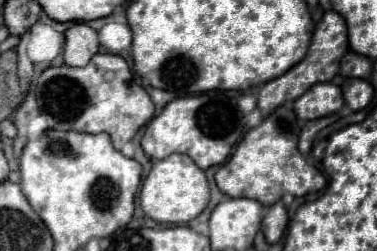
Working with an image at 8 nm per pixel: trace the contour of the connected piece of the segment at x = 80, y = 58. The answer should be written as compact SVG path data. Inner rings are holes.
M84 22L72 24L66 30L66 44L64 44L64 62L68 66L86 66L90 58L98 52L98 32Z

